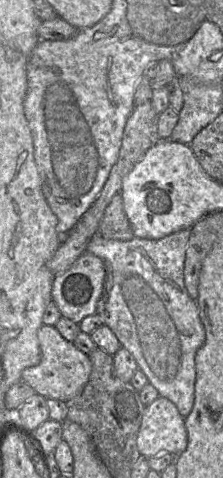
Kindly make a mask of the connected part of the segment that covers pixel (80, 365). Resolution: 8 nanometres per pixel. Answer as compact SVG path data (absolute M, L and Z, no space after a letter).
M42 324L37 337L41 351L40 362L22 371L21 380L31 386L37 394L46 399L53 398L67 402L78 395L87 383L92 365L89 356L64 339L54 325Z

